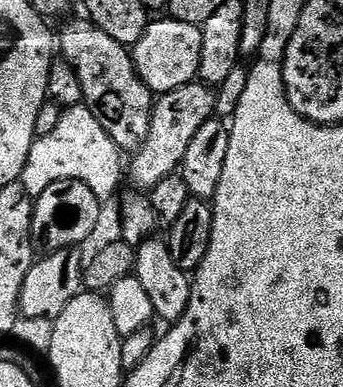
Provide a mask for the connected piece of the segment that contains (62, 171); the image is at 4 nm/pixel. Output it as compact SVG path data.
M80 103L64 108L59 115L57 127L49 131L49 135L36 137L31 145L29 155L25 159L23 174L18 179L27 196L34 199L58 181L76 181L89 187L93 195L116 196L119 187L119 157L121 150L115 146L113 139L97 123L97 119L91 114L86 105Z

